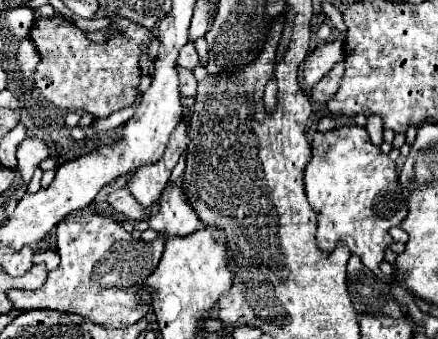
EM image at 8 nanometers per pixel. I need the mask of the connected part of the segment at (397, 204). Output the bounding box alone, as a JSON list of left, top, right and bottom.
[305,127,407,273]

